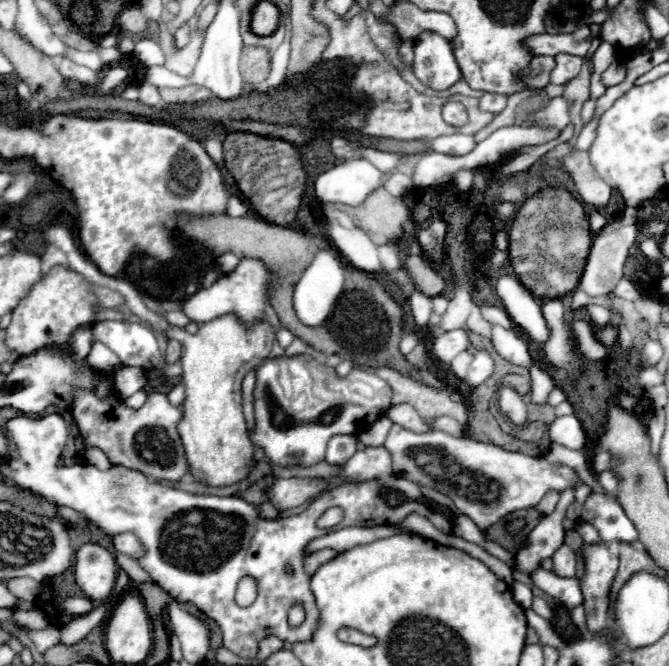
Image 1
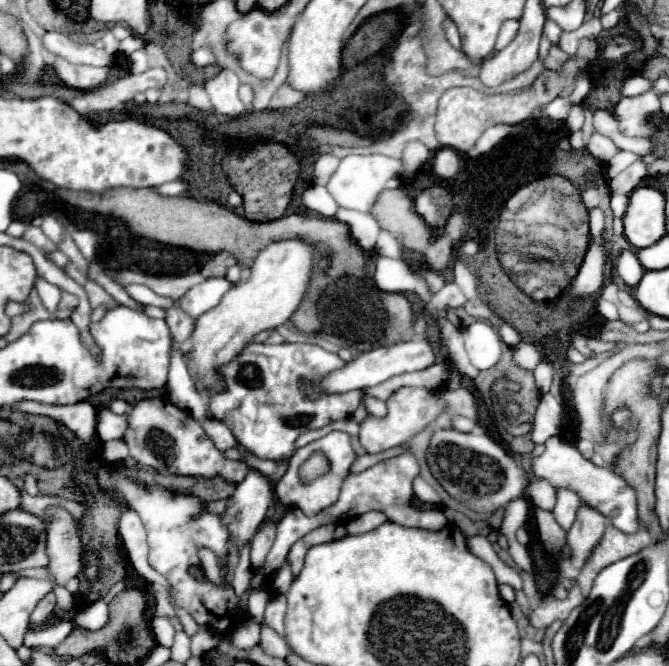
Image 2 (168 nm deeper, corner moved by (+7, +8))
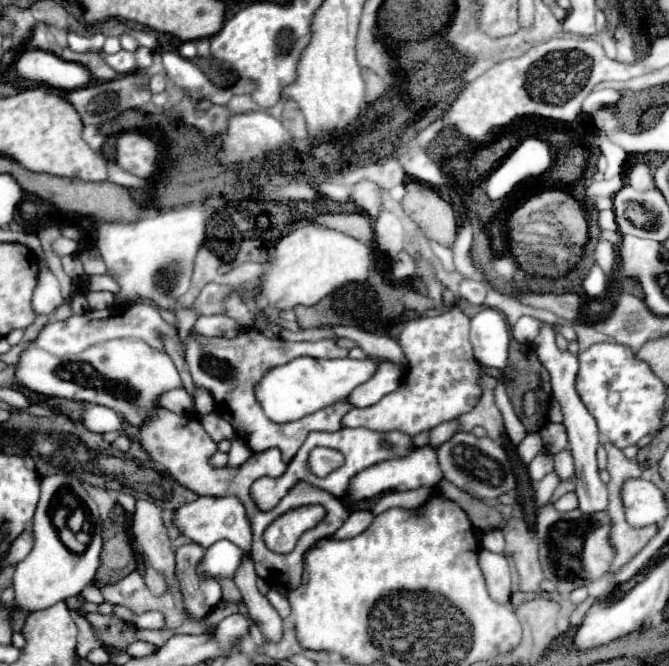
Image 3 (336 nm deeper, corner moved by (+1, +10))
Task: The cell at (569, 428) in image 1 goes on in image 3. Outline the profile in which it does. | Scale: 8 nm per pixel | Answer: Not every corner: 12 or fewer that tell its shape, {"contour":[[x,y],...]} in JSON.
{"contour":[[539,432],[527,434],[517,446],[525,464],[543,448]]}

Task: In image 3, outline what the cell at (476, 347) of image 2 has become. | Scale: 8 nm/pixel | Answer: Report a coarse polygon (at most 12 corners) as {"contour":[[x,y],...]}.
{"contour":[[485,308],[471,318],[471,346],[485,368],[503,370],[505,316]]}

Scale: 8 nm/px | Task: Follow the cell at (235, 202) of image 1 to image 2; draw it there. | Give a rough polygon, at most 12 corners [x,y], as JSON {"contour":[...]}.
{"contour":[[185,182],[153,188],[161,196],[185,196]]}

